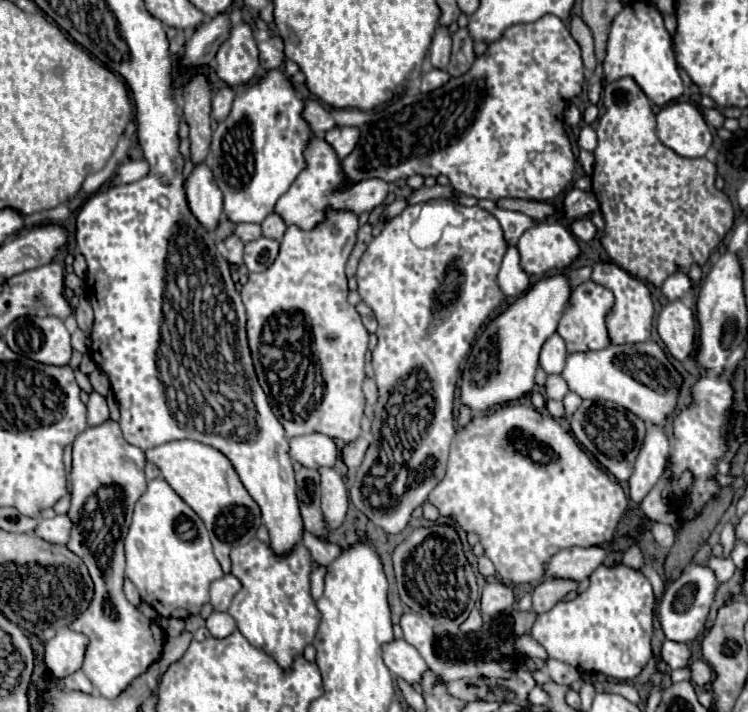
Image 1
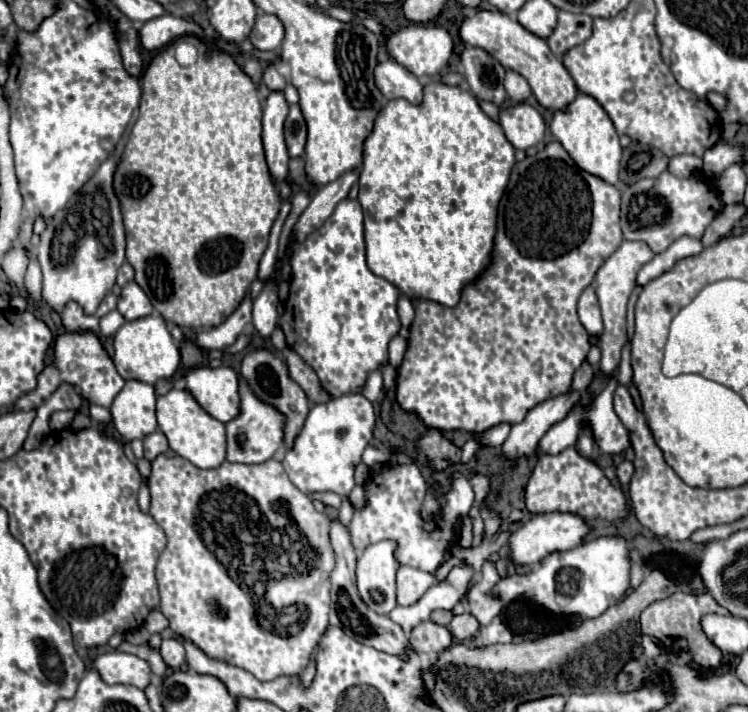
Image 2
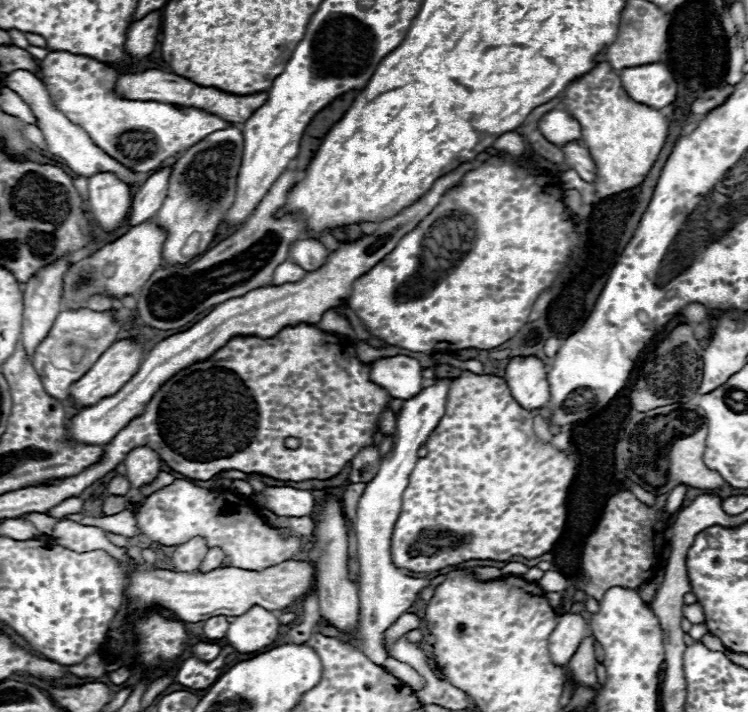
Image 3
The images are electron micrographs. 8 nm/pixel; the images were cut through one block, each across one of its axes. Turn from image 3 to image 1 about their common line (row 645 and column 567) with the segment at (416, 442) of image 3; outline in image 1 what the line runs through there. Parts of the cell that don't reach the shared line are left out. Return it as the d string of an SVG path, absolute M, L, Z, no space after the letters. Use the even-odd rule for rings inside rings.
M656 342L608 346L596 352L574 352L568 354L562 372L568 388L582 398L604 398L612 400L626 410L632 410L638 418L652 424L662 424L674 410L678 390L682 384L680 374L668 362L666 354Z

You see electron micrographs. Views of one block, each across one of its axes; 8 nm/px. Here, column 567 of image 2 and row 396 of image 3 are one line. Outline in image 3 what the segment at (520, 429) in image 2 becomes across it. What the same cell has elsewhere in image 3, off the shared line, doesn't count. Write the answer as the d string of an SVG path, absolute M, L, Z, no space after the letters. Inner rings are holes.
M410 356L380 358L372 362L372 380L386 388L394 398L410 400L424 388L422 366Z

